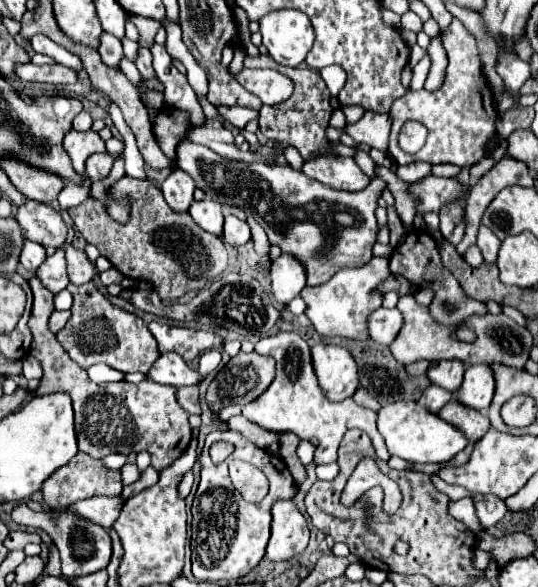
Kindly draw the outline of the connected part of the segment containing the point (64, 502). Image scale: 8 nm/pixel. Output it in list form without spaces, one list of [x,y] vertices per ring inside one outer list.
[[[79,451],[67,465],[63,465],[61,469],[57,469],[47,481],[43,481],[41,485],[41,495],[43,501],[49,505],[49,509],[65,509],[67,505],[81,501],[81,499],[89,499],[95,495],[119,495],[123,489],[121,485],[121,475],[119,471],[109,471],[103,467],[103,463],[99,459],[91,459],[87,457],[87,453]]]

